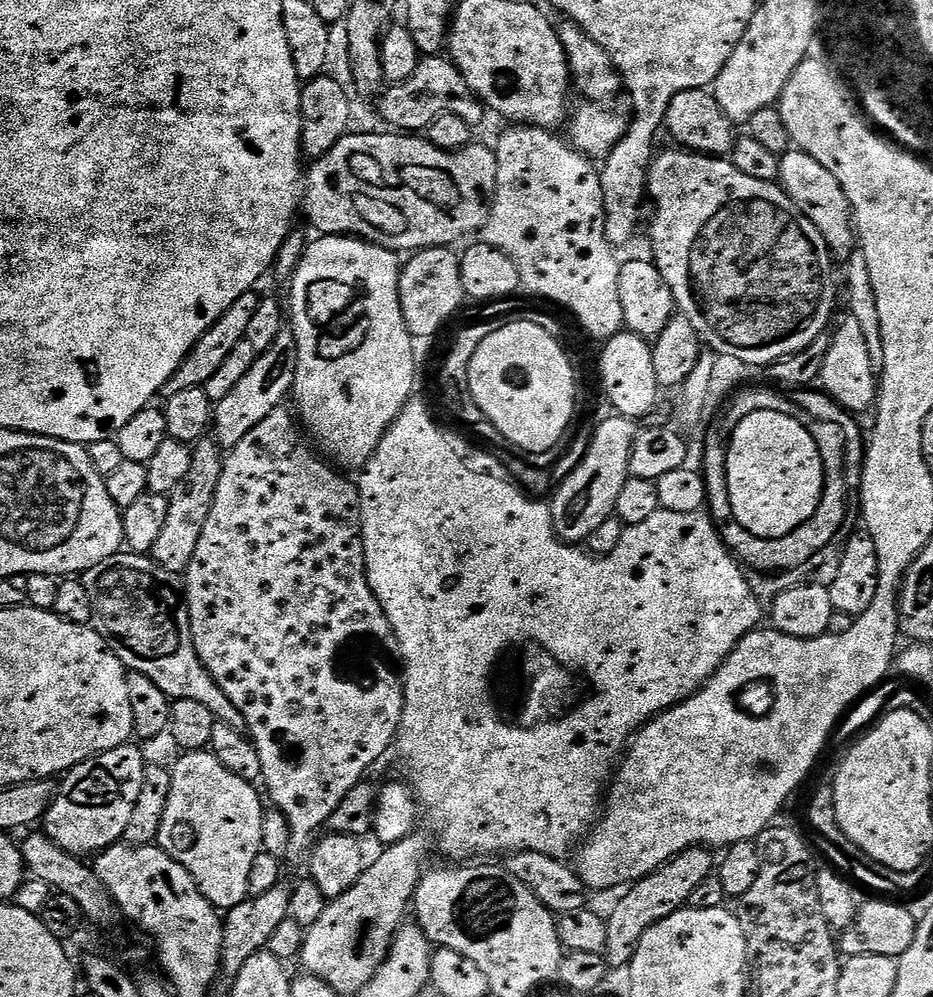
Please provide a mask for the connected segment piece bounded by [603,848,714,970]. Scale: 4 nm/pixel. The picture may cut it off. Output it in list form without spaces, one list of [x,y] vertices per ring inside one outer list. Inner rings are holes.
[[[688,848],[682,854],[678,854],[672,860],[667,860],[656,872],[652,872],[646,878],[637,880],[635,884],[627,889],[628,892],[616,904],[612,913],[607,913],[608,933],[606,934],[606,950],[604,961],[609,969],[627,969],[632,963],[632,953],[636,944],[662,918],[679,908],[688,904],[690,894],[694,894],[702,881],[713,875],[714,862],[712,866],[713,853],[707,848]]]

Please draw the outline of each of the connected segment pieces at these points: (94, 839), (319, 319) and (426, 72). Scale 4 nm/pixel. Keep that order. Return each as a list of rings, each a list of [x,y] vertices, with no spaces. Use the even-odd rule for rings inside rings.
[[[132,742],[123,744],[71,768],[59,781],[56,797],[44,815],[43,835],[71,856],[81,858],[95,857],[97,852],[121,843],[126,834],[126,826],[134,815],[138,793],[142,791],[146,767],[146,759],[135,746]]]
[[[352,238],[347,242],[328,243],[332,244],[309,243],[304,249],[304,257],[298,262],[296,271],[290,277],[292,293],[289,294],[288,300],[286,299],[286,308],[290,313],[290,330],[298,342],[298,370],[294,374],[294,386],[291,395],[294,400],[296,396],[296,404],[300,407],[298,416],[303,427],[305,429],[308,427],[320,439],[321,446],[333,456],[331,459],[341,469],[356,468],[355,470],[360,470],[367,464],[368,459],[376,453],[386,430],[396,421],[398,414],[404,409],[405,404],[408,403],[414,393],[418,381],[418,355],[416,356],[415,350],[412,349],[414,337],[408,331],[404,321],[404,311],[400,301],[401,257],[397,253],[391,252],[389,248],[383,248],[381,244],[370,244],[359,238]]]
[[[444,54],[424,56],[418,70],[414,70],[410,78],[385,87],[379,100],[380,116],[388,123],[385,125],[404,134],[423,133],[438,117],[447,112],[462,118],[462,122],[479,126],[484,120],[484,112],[486,113],[485,105],[470,90],[458,66]]]

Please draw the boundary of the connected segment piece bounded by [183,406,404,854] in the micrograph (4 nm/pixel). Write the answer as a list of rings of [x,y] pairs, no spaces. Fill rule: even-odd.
[[[281,406],[270,414],[266,414],[266,418],[262,418],[262,422],[258,422],[258,426],[254,426],[254,430],[250,430],[250,434],[246,434],[246,438],[242,438],[242,442],[238,442],[238,446],[234,446],[225,455],[222,478],[218,478],[218,490],[214,494],[214,506],[210,506],[210,518],[206,518],[206,530],[202,530],[202,538],[198,538],[198,547],[194,550],[194,558],[190,558],[190,566],[186,575],[183,577],[183,582],[184,595],[188,598],[188,613],[190,614],[190,630],[194,638],[194,650],[198,650],[198,658],[206,666],[206,670],[212,675],[214,682],[218,682],[218,686],[226,694],[226,698],[230,698],[230,702],[234,702],[234,706],[242,714],[247,735],[258,750],[258,758],[262,758],[262,784],[268,787],[269,797],[267,796],[267,799],[269,801],[272,799],[276,803],[273,804],[275,811],[281,812],[286,818],[286,822],[290,822],[290,853],[298,854],[298,852],[304,851],[304,853],[307,853],[313,847],[314,841],[318,836],[316,831],[319,828],[323,829],[327,825],[330,814],[334,814],[334,810],[338,810],[342,798],[346,798],[346,794],[350,794],[352,787],[355,784],[361,783],[367,777],[364,775],[375,766],[376,759],[391,744],[393,747],[394,741],[397,739],[400,731],[400,719],[402,718],[402,710],[404,709],[404,673],[402,671],[400,643],[390,626],[390,622],[386,618],[386,614],[382,610],[382,606],[378,602],[378,598],[374,594],[374,590],[370,590],[368,572],[364,569],[364,535],[362,534],[362,506],[360,505],[359,487],[353,481],[351,484],[346,477],[339,476],[339,474],[344,474],[337,471],[331,463],[328,463],[329,465],[323,464],[312,453],[311,446],[300,437],[301,429],[298,427],[297,417],[293,413],[292,417],[286,409],[287,407]]]

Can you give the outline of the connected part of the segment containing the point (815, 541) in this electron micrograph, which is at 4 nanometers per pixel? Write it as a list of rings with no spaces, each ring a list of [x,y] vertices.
[[[729,486],[724,487],[724,508],[714,508],[708,512],[709,517],[715,522],[725,547],[732,552],[739,563],[751,571],[769,574],[781,574],[784,570],[792,570],[810,561],[820,553],[843,529],[840,516],[811,516],[808,522],[790,534],[778,539],[762,539],[753,536],[736,520],[733,520],[733,508],[730,506]]]

